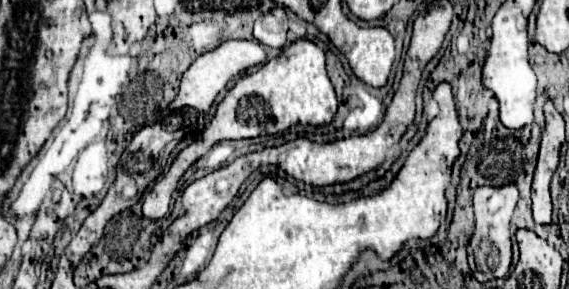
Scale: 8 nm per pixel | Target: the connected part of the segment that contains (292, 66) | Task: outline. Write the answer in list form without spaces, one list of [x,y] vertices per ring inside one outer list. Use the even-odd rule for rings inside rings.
[[[295,40],[291,46],[283,48],[283,52],[277,58],[269,60],[263,68],[237,80],[237,84],[227,92],[227,96],[217,106],[217,112],[211,124],[203,130],[201,140],[195,140],[185,150],[181,150],[173,160],[171,170],[159,182],[155,182],[149,194],[145,194],[143,216],[163,218],[167,214],[179,178],[195,160],[199,160],[205,152],[209,152],[209,148],[215,142],[257,138],[261,136],[261,132],[277,134],[295,124],[323,126],[329,124],[335,114],[337,114],[337,96],[325,70],[323,50],[309,40]]]

